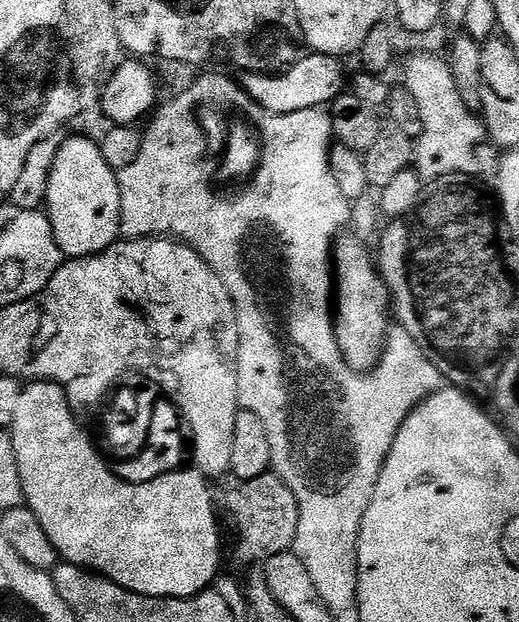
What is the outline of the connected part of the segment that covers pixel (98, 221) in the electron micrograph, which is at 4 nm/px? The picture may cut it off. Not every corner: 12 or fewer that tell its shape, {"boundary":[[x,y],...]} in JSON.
{"boundary":[[95,142],[55,148],[46,214],[60,254],[117,242],[120,184]]}

